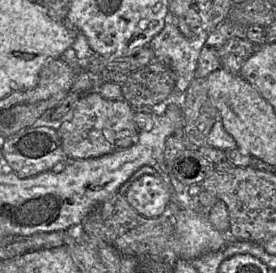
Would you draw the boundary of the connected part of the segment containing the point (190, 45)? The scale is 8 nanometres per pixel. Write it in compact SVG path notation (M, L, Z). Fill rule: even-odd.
M169 21L165 23L163 30L152 38L149 46L154 51L156 61L165 63L176 74L175 88L167 100L159 105L150 106L154 115L163 115L169 104L180 107L186 90L196 78L199 54L208 36L209 33L204 32L196 35L194 39L187 39L178 26Z

